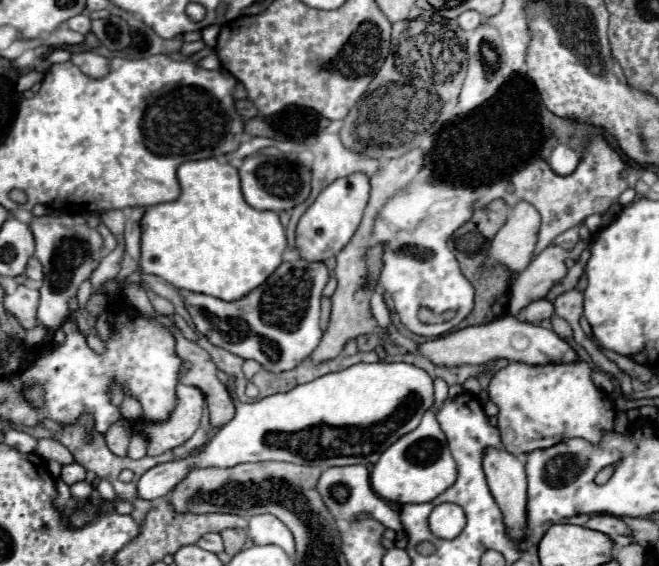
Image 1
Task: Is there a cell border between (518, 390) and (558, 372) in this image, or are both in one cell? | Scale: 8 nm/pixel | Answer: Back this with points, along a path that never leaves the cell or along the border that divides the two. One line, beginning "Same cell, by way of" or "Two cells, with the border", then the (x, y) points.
Same cell, by way of (538, 384)

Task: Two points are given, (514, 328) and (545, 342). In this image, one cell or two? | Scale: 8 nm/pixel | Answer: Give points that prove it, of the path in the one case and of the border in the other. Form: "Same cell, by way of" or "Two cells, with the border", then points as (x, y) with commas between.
Same cell, by way of (530, 334)

